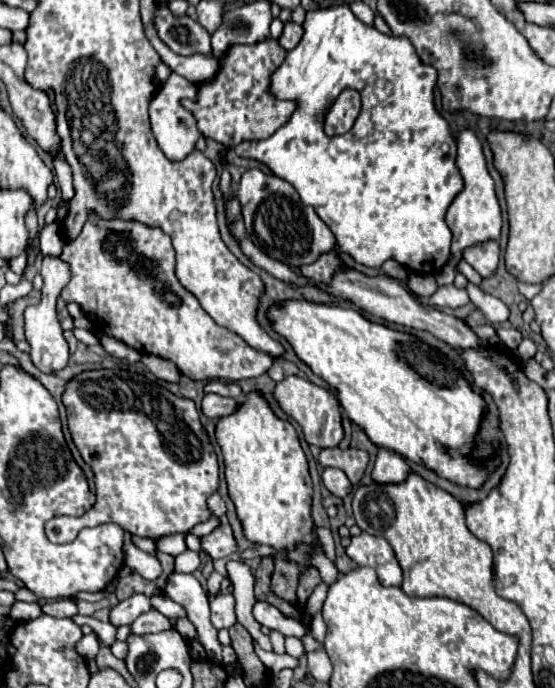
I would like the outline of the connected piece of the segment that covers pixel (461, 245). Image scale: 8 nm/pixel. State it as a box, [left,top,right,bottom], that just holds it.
[446,130,502,268]

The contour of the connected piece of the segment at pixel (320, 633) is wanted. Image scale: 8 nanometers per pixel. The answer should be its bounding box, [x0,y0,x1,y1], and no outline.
[310,612,328,642]

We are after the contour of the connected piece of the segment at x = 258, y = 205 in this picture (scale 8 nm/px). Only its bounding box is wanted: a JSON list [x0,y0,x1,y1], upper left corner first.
[236,168,336,268]

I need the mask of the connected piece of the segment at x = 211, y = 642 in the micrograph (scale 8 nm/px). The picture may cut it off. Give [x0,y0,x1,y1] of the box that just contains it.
[164,572,222,664]

